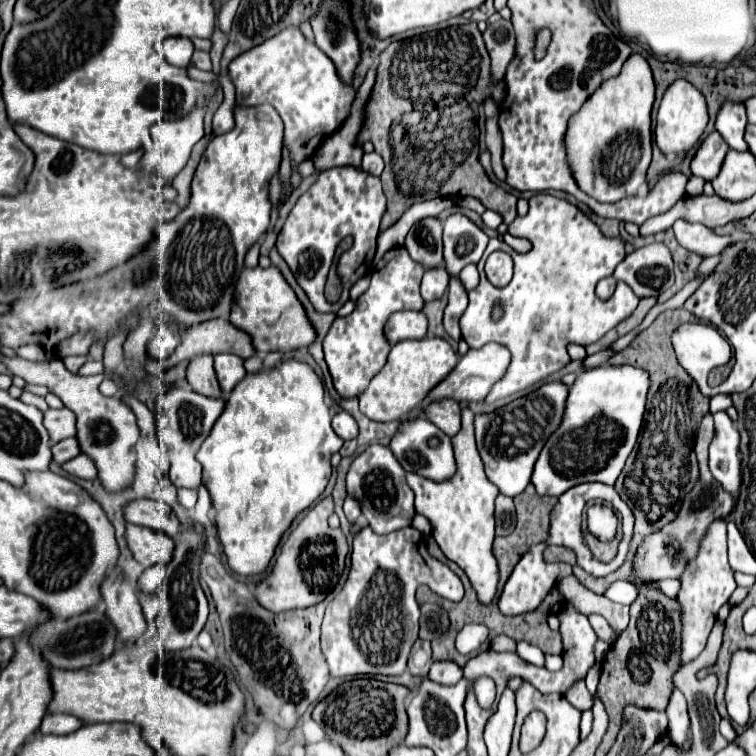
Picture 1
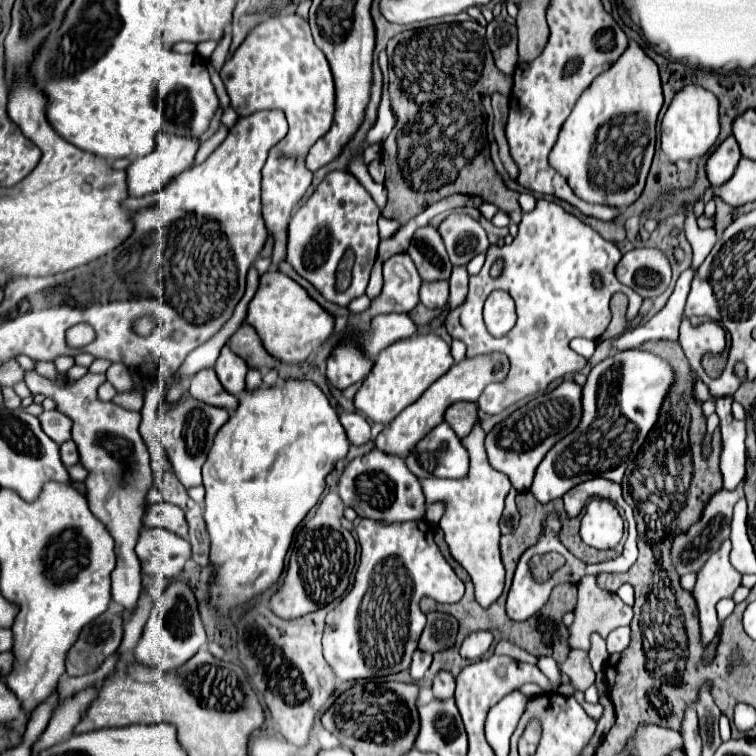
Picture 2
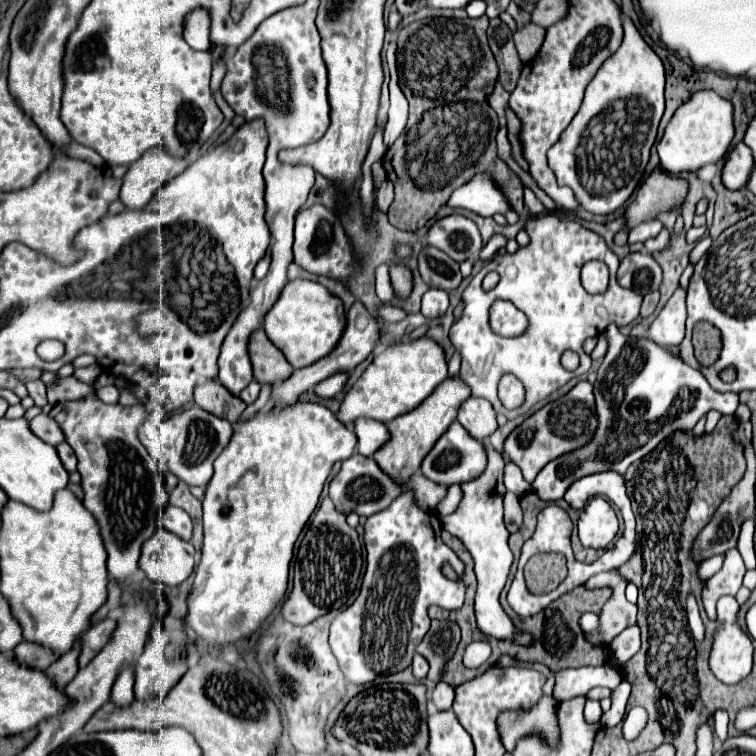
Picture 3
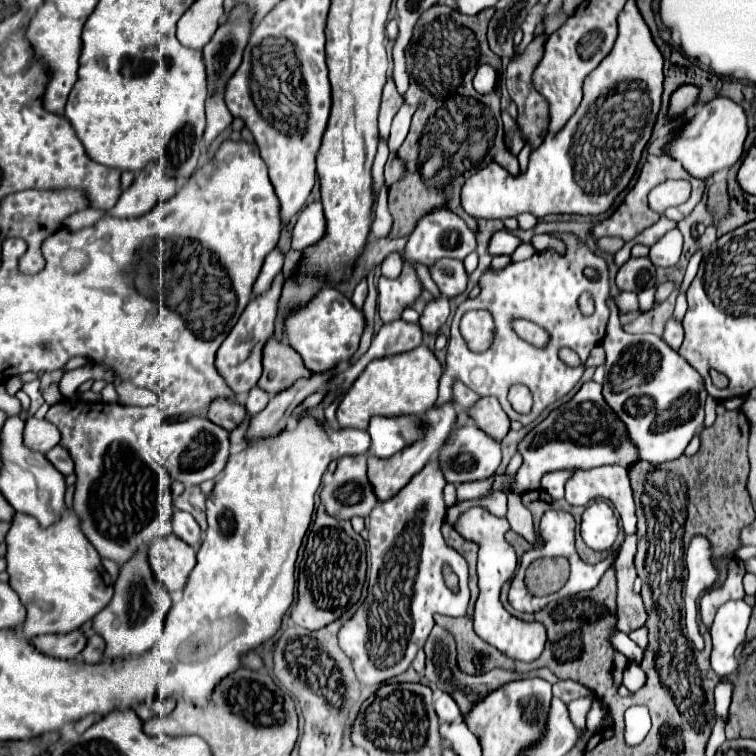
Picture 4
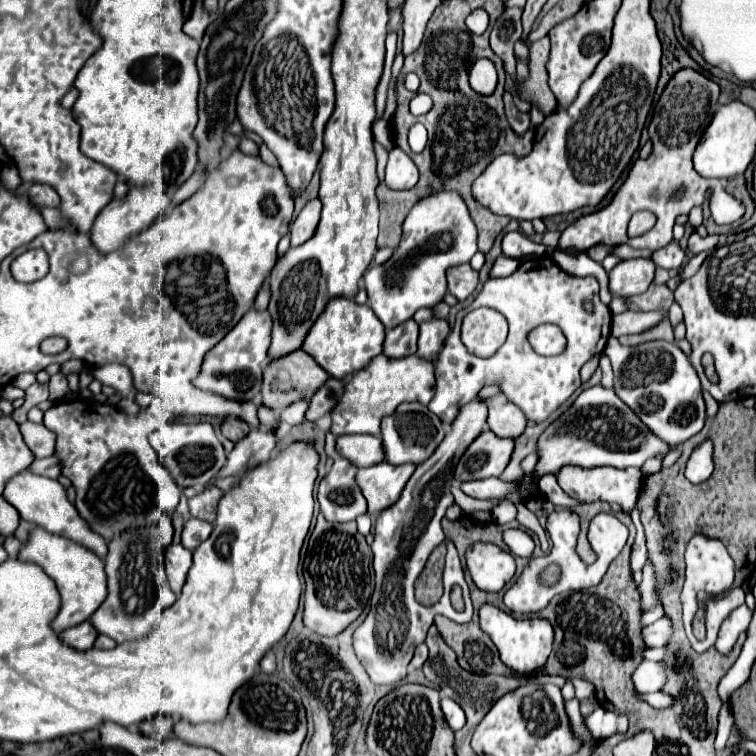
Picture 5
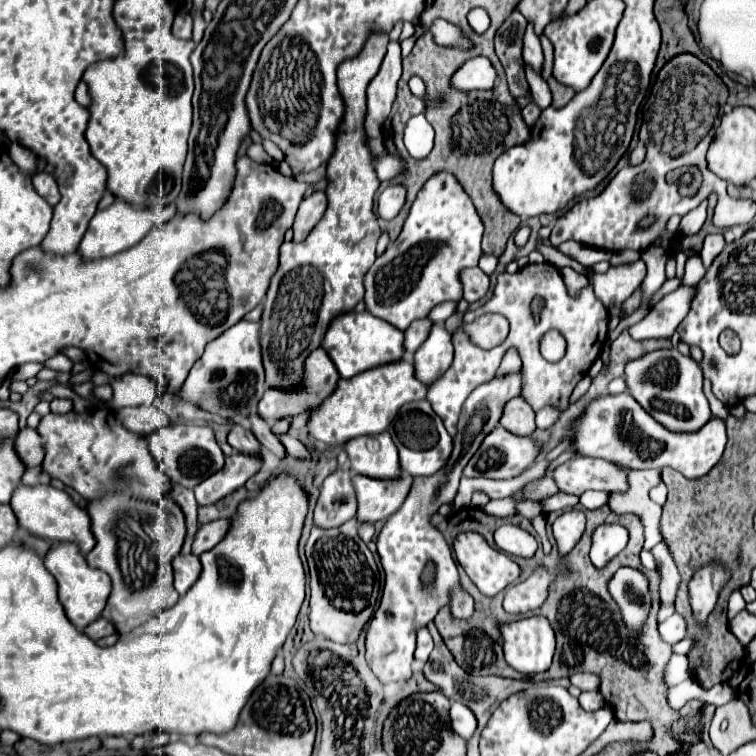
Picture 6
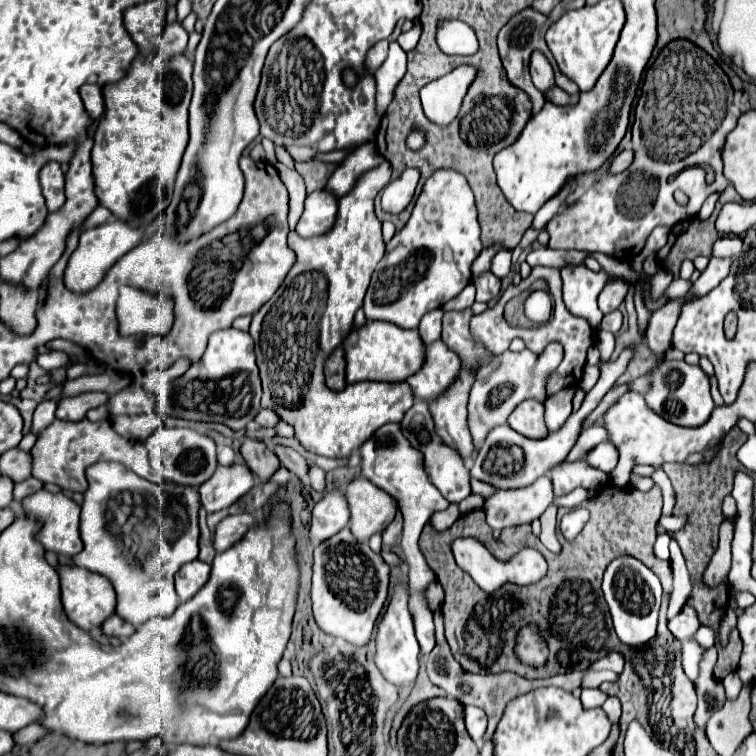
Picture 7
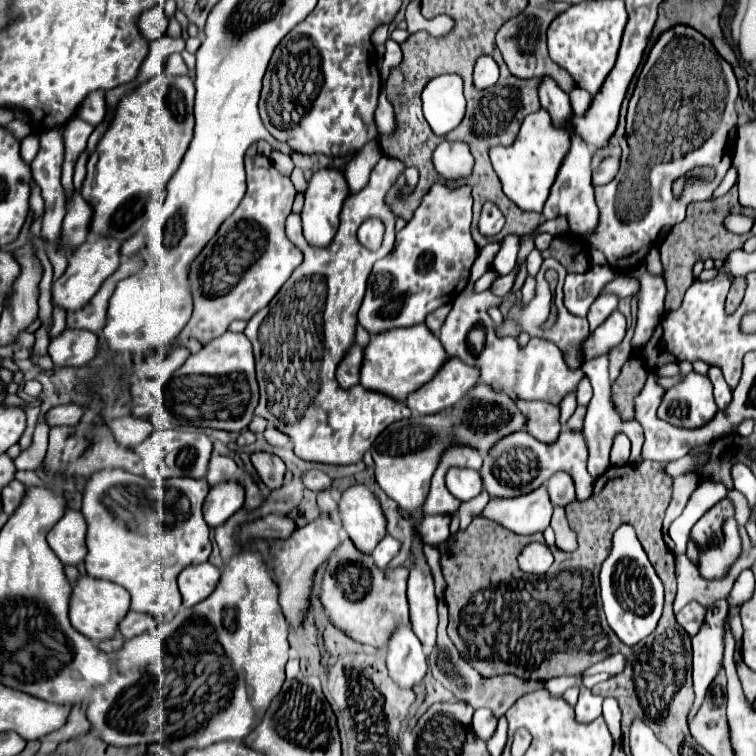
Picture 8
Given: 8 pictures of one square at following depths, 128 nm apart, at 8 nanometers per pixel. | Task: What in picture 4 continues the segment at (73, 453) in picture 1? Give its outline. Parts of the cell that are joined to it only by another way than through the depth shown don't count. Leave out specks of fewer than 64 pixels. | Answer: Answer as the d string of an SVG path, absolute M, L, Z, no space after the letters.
M60 444L54 446L54 448L48 452L48 460L50 460L50 462L52 462L64 476L68 476L68 474L74 472L74 462L72 462L68 450L60 448Z

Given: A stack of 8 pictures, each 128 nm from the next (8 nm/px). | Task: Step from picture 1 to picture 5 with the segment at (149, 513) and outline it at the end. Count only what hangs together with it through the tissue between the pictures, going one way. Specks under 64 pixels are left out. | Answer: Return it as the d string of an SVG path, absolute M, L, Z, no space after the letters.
M190 518L184 522L184 530L182 530L182 544L188 550L194 550L200 542L204 542L212 532L212 524L198 520L198 518Z

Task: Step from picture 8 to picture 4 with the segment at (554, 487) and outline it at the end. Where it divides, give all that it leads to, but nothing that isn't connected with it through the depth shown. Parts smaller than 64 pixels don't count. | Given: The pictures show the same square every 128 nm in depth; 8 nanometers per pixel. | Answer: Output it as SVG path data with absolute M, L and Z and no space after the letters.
M598 466L590 470L578 470L566 484L566 502L574 506L586 506L594 498L612 502L622 518L624 536L636 532L636 514L628 470L624 466Z

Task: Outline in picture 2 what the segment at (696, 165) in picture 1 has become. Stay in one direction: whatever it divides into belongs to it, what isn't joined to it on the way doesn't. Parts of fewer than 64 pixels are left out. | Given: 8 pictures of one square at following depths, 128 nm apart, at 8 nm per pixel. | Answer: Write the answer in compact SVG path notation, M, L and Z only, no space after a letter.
M728 136L720 146L716 146L706 160L706 176L712 186L724 184L736 170L736 160L740 160L740 148L732 136Z

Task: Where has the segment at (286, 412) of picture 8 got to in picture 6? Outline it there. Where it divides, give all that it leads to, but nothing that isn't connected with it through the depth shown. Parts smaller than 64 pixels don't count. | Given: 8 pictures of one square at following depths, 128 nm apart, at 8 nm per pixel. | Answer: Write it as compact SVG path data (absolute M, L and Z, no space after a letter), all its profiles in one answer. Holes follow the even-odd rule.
M374 32L366 38L362 50L358 56L344 60L338 66L338 90L344 100L344 120L338 126L336 132L336 146L332 152L332 158L328 160L328 186L326 186L326 198L328 208L322 216L322 220L314 226L314 230L308 234L308 238L300 244L296 242L284 242L280 248L280 266L276 274L272 276L266 302L264 302L264 314L262 314L262 358L266 368L266 384L274 388L294 388L296 382L300 382L302 376L302 360L308 356L308 352L316 350L320 346L320 340L328 328L328 322L342 314L350 312L362 298L364 298L364 274L376 260L376 242L382 234L378 226L378 218L372 212L372 198L374 192L380 186L380 180L374 170L374 156L370 154L366 146L366 132L364 132L364 118L366 118L366 88L370 80L378 74L382 58L386 54L388 34ZM316 294L322 294L322 302L316 312ZM404 358L378 368L370 368L366 372L360 372L352 380L342 380L334 390L334 394L330 394L320 404L320 408L312 414L308 422L310 436L328 446L334 446L334 444L342 446L356 436L380 434L388 428L388 424L392 422L392 416L396 416L398 408L404 402L422 400L426 398L426 392L428 392L428 386L420 384L418 378L414 376L414 364Z

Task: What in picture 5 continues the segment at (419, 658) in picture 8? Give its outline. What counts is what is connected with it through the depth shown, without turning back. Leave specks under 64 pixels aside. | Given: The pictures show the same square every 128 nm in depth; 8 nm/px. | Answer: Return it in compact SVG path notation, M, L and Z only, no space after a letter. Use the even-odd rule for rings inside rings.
M472 400L470 404L460 408L456 420L452 422L450 434L446 434L442 444L436 448L436 452L416 468L400 500L390 508L386 508L384 512L380 512L376 518L374 542L370 546L374 554L372 564L376 572L376 584L370 598L370 610L352 636L354 652L374 684L396 684L406 678L406 668L412 660L414 648L426 640L428 628L432 626L436 614L446 614L446 618L460 624L466 624L472 618L468 584L464 580L464 568L454 544L448 544L446 566L442 576L444 594L436 604L432 606L418 604L414 598L414 582L424 570L432 550L444 540L440 520L444 518L446 508L452 504L452 494L448 492L452 484L452 472L456 460L464 454L464 448L468 448L468 444L486 428L486 414L488 414L486 404L480 400ZM454 584L464 586L462 590L464 590L466 608L462 612L456 612L450 604L450 590ZM394 632L402 632L402 634L394 636Z

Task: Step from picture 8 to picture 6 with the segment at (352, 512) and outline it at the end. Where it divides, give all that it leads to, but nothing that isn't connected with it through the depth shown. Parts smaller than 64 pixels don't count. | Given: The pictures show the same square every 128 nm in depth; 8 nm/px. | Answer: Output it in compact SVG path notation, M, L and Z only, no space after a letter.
M402 474L392 480L378 480L370 476L352 476L358 496L358 520L378 522L390 518L406 500L412 476Z

